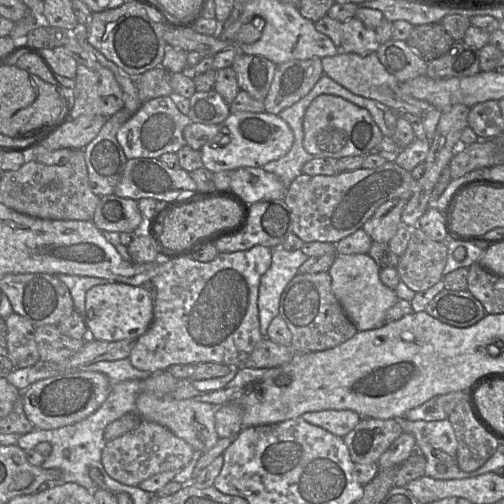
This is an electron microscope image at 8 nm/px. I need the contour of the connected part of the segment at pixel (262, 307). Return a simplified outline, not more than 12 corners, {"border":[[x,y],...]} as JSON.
{"border":[[272,249],[261,277],[263,337],[279,314],[281,294],[307,259],[301,249]]}

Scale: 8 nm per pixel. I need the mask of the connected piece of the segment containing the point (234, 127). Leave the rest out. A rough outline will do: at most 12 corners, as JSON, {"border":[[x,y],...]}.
{"border":[[231,113],[201,148],[212,173],[262,168],[294,135],[279,115]]}

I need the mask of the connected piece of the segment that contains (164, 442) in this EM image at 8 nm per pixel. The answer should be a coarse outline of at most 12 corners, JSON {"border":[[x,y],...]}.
{"border":[[143,420],[106,442],[107,474],[138,486],[182,470],[193,449],[164,426]]}

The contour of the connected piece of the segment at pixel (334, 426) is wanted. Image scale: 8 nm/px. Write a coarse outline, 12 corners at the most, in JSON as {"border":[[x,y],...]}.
{"border":[[352,410],[304,413],[308,424],[343,438],[360,421]]}

